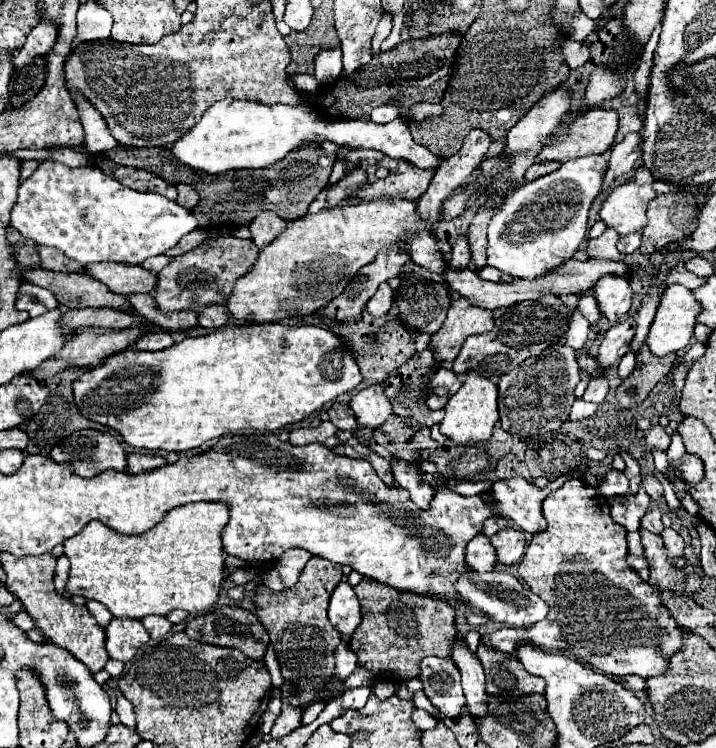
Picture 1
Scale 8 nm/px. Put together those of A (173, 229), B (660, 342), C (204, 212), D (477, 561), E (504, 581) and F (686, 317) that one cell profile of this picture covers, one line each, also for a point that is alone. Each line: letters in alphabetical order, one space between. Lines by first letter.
A
B F
C
D
E

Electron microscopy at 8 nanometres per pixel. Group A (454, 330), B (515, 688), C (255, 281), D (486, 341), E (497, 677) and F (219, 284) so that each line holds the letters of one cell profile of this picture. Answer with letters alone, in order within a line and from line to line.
A
B E
C
D
F

